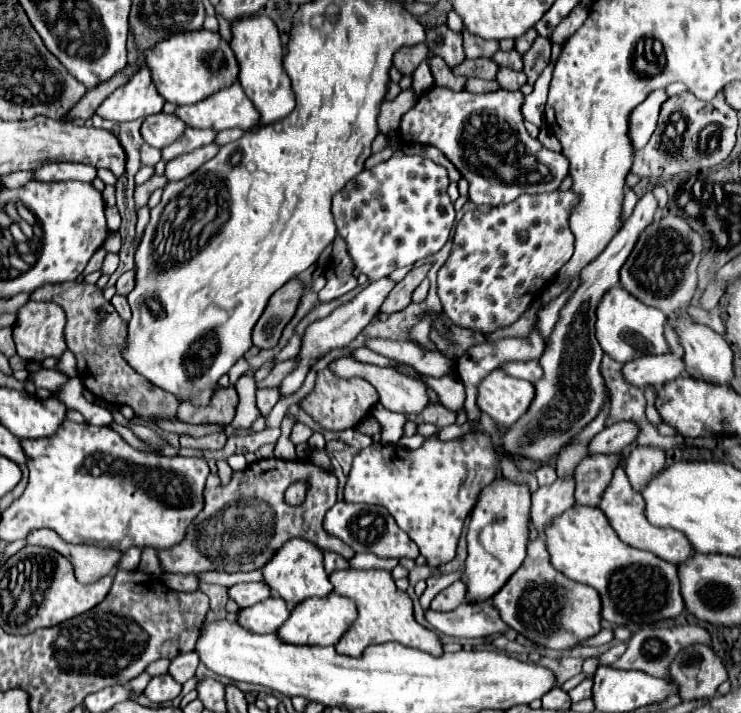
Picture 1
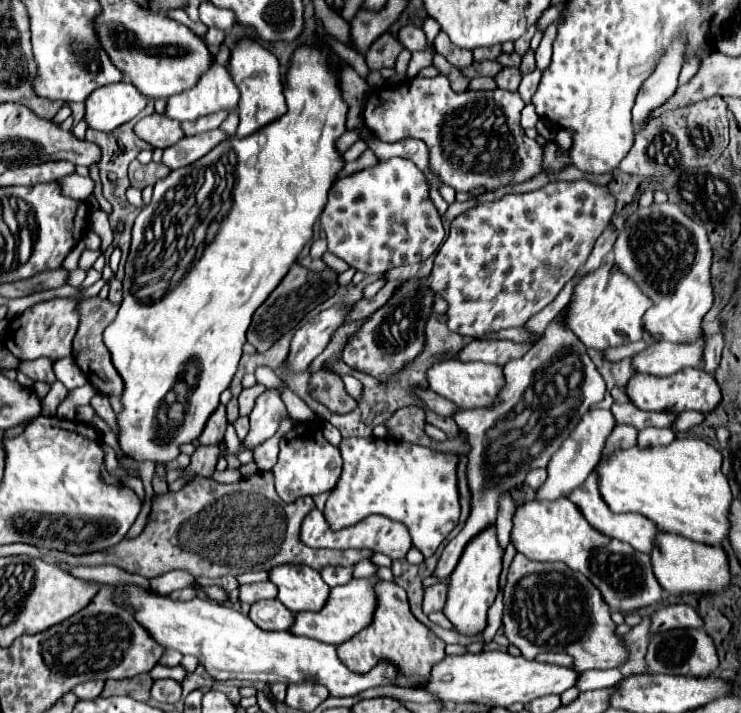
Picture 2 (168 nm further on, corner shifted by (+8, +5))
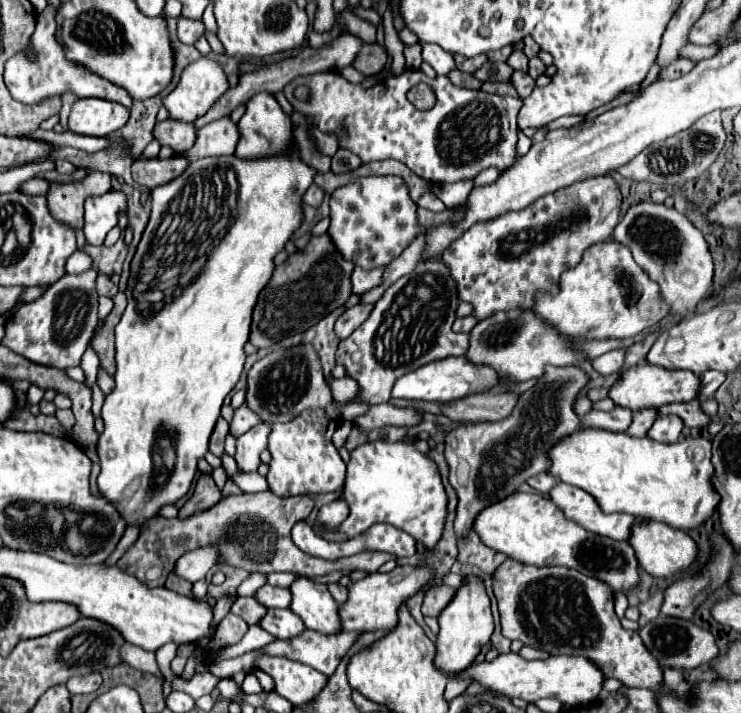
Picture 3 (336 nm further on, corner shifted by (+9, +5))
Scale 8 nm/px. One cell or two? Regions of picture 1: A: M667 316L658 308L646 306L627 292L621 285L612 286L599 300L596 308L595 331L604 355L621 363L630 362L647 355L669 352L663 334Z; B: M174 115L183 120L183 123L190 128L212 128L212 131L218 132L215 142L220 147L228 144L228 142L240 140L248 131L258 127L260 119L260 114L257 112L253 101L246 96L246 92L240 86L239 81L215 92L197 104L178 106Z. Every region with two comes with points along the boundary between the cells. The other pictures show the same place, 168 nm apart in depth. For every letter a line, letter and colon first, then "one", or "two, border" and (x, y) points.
A: one
B: two, border (246, 132), (238, 127), (232, 127), (222, 129), (218, 133)

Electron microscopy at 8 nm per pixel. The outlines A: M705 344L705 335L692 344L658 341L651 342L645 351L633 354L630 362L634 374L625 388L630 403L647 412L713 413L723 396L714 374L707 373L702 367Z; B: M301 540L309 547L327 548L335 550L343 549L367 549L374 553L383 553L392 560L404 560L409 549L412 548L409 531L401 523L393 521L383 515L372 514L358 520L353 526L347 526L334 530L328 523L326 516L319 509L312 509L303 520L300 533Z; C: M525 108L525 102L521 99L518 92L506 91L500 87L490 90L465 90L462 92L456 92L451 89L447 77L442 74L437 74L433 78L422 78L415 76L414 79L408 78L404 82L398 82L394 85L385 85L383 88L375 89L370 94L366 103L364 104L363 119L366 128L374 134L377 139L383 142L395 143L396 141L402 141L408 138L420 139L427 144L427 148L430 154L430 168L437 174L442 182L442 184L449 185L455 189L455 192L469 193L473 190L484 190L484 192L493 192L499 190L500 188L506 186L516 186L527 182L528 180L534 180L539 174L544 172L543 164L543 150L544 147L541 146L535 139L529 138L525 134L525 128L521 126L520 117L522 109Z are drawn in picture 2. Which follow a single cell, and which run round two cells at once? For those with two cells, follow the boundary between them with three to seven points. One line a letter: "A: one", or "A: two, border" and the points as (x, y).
A: two, border (701, 366), (686, 366), (667, 376), (634, 372)
B: one
C: one

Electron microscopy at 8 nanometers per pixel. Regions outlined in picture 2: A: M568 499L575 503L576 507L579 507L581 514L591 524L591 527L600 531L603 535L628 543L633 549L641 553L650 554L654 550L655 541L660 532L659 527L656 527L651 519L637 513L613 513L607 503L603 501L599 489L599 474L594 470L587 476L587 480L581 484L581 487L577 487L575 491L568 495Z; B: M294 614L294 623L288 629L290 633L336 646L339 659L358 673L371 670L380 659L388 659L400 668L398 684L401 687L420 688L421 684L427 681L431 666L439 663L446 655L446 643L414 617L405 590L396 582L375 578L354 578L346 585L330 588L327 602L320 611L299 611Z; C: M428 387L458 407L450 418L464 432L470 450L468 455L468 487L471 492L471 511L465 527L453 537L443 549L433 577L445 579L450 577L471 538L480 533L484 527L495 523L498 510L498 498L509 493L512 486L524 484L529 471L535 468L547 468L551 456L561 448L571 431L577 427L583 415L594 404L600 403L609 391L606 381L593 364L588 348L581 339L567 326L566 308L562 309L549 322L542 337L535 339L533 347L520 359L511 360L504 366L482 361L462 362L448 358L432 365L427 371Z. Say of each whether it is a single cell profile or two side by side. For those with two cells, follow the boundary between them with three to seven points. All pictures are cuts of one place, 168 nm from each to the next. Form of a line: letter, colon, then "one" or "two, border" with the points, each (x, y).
A: one
B: two, border (375, 579), (372, 586), (376, 602), (372, 619), (361, 630), (335, 645)
C: two, border (503, 366), (505, 384), (491, 406), (480, 409), (458, 410)

